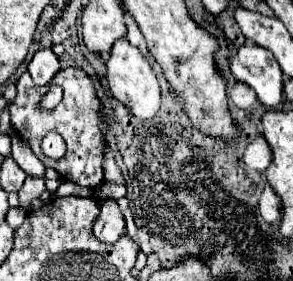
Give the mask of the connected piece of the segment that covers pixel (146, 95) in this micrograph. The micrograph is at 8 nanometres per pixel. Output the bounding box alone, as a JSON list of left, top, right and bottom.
[106,39,160,119]

